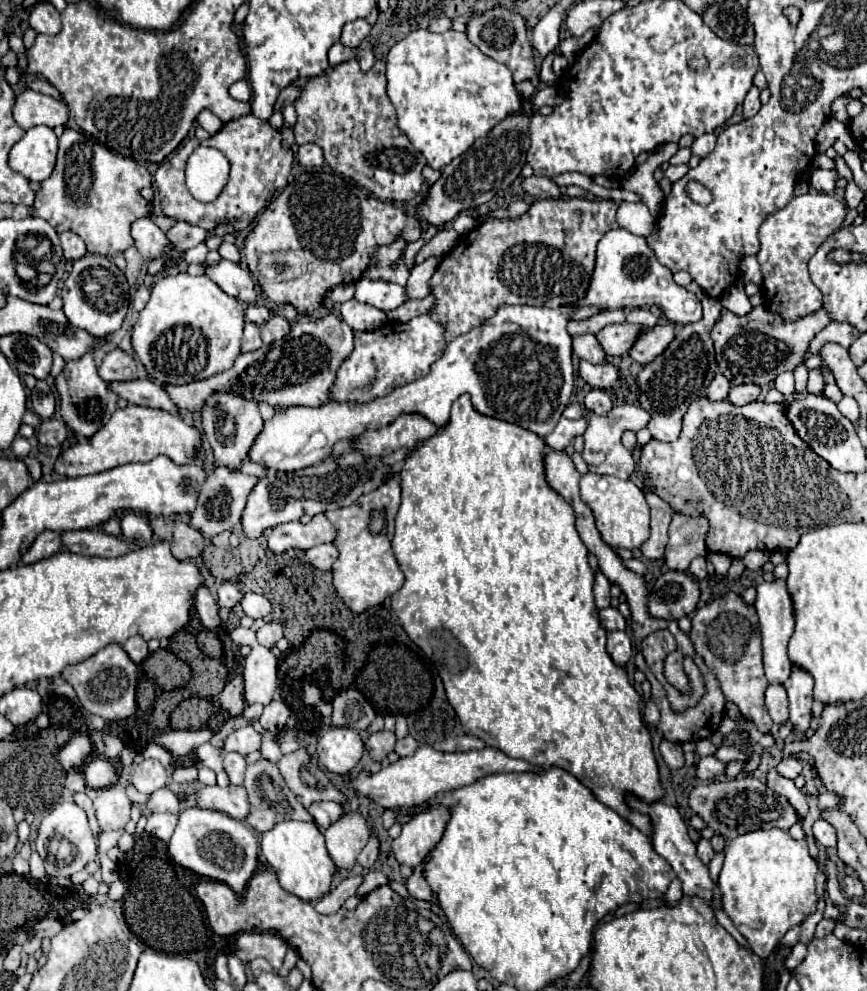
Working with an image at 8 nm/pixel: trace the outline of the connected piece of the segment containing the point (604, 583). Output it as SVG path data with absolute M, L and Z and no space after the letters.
M602 572L596 574L594 596L596 596L596 606L598 608L608 608L610 606L610 582Z

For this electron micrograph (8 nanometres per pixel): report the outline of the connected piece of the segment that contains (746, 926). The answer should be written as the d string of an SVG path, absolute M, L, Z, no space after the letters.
M780 828L770 830L754 830L742 834L728 842L724 852L724 866L720 870L718 886L722 892L722 908L738 928L738 932L746 938L748 946L762 960L774 950L778 940L792 928L804 922L810 914L816 912L816 872L818 864L808 854L808 846L804 840L794 840L788 832Z

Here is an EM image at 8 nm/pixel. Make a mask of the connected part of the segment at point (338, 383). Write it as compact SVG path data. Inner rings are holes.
M430 314L416 316L408 322L386 322L376 330L354 330L354 350L336 370L334 384L328 390L330 402L364 404L390 394L394 388L414 382L428 374L430 366L446 348L444 326L434 322Z

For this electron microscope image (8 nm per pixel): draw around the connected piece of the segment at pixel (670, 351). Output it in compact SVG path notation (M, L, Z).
M706 296L702 300L704 306L704 318L694 324L686 324L678 330L674 342L666 348L662 356L658 356L654 362L646 364L644 370L638 376L640 386L640 406L644 406L652 414L652 422L648 424L648 430L654 440L660 442L674 442L682 428L682 416L686 414L688 406L704 396L704 390L710 386L714 374L716 374L716 358L714 358L714 344L708 334L708 326L716 322L720 316L722 304L718 298Z

